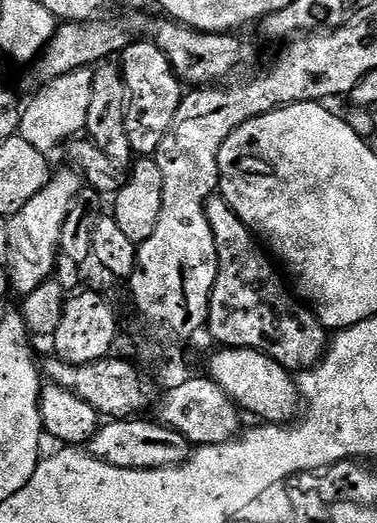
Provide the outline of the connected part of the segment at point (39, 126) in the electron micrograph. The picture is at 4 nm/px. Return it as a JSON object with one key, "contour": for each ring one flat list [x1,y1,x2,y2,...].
{"contour":[[93,69,71,71,67,75,59,75,59,79,51,79,40,86,41,89,29,102,24,102,21,110,21,127,19,136,27,139,35,151,46,155,52,149,64,146,74,140,84,130,87,123,87,111,91,108,91,83]]}

